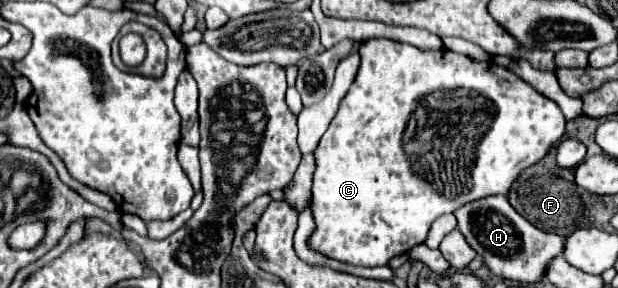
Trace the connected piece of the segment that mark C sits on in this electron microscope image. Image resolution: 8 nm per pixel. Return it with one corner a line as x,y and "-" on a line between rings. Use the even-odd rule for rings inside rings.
368,39
358,49
360,55
360,67
358,75
344,97
338,115
330,123
328,131
322,135
314,157
316,157
316,171
312,177
312,215
316,221
316,229
310,237
310,247
314,251
320,251
326,257
346,261
352,265
364,265
364,267
376,267
386,265
392,257
402,255
410,251
414,245
424,243
430,225
436,217
444,213
454,213
464,203
472,203
476,199
488,197
488,195
508,195
512,183
518,179
518,175
532,167
536,161
544,157
556,145
564,135
566,119
560,111
560,107
534,91
526,81
522,81
518,75
514,75
510,69
500,67
496,63
480,63
472,61
466,55
440,49
440,51
422,51
418,47
412,47
408,43
392,41
392,39

